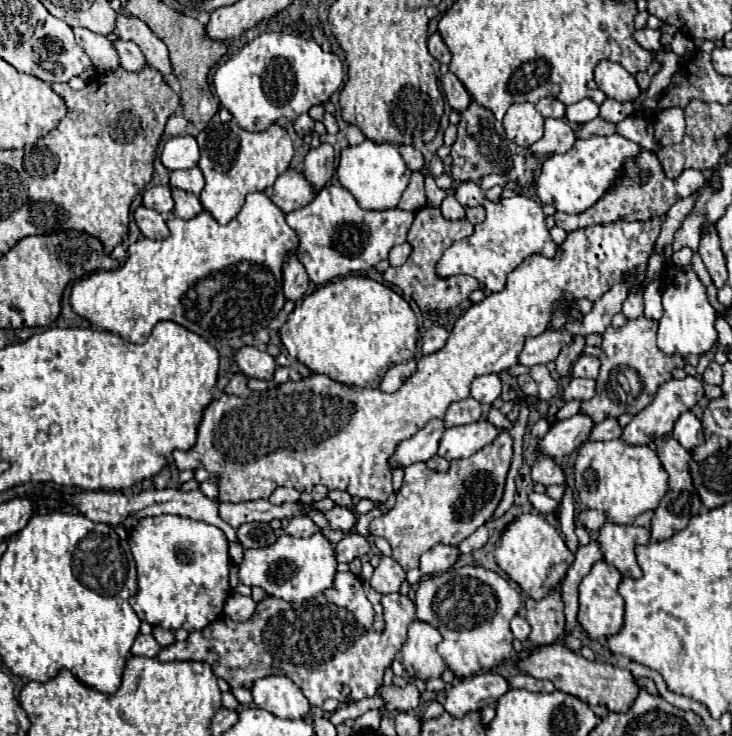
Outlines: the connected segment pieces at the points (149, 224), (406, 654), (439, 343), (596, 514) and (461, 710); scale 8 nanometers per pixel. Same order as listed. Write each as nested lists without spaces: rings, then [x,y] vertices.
[[[140,205],[134,211],[134,221],[136,221],[138,229],[142,231],[142,235],[148,239],[164,239],[168,235],[168,227],[166,227],[164,217],[154,209]]]
[[[414,621],[408,629],[408,641],[402,645],[402,665],[410,677],[422,681],[436,679],[446,669],[444,659],[438,655],[436,645],[442,635],[428,623]]]
[[[432,327],[424,333],[422,337],[422,355],[430,355],[436,353],[438,349],[442,349],[448,341],[448,331],[444,327]]]
[[[584,509],[584,511],[580,511],[580,513],[576,515],[576,521],[578,521],[580,525],[584,525],[588,531],[598,531],[598,529],[606,523],[606,517],[604,517],[604,513],[600,513],[600,511]]]
[[[480,673],[470,679],[462,679],[450,687],[444,709],[460,719],[472,711],[480,711],[486,705],[498,701],[510,689],[508,681],[498,673]]]

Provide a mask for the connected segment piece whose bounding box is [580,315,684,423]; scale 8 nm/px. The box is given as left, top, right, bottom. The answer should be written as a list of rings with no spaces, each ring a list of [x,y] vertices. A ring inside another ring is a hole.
[[[641,316],[628,321],[622,329],[608,327],[602,335],[602,355],[600,359],[600,375],[596,377],[598,391],[590,401],[582,401],[580,413],[590,415],[594,423],[600,423],[608,417],[620,417],[624,413],[636,415],[644,407],[648,407],[658,393],[658,387],[672,379],[672,371],[676,367],[684,367],[684,359],[680,355],[664,355],[656,347],[658,321]]]

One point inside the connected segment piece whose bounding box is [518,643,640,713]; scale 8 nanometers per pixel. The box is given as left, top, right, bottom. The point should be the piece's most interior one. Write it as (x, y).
(597, 683)

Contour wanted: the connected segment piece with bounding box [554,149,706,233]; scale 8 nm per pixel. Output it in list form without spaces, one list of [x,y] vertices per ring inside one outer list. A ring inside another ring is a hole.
[[[642,149],[642,155],[638,155],[638,163],[634,163],[634,167],[630,167],[630,171],[626,171],[626,175],[622,175],[622,183],[618,183],[618,187],[610,187],[610,191],[606,191],[606,195],[602,195],[602,199],[598,199],[598,203],[594,203],[594,207],[582,211],[582,215],[568,215],[568,213],[560,213],[556,211],[554,219],[556,225],[562,227],[566,233],[576,231],[580,227],[590,227],[596,223],[612,223],[616,219],[626,219],[626,221],[648,221],[656,215],[664,215],[676,201],[688,197],[692,191],[700,189],[704,185],[704,175],[702,171],[696,169],[686,169],[682,171],[682,175],[678,179],[666,179],[662,165],[658,161],[658,157],[654,155],[654,151]]]

